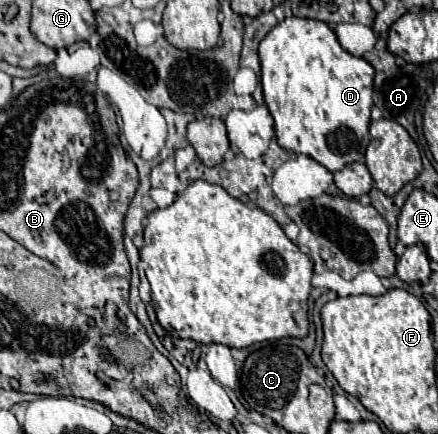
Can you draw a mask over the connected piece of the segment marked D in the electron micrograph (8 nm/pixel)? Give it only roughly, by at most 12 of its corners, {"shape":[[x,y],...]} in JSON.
{"shape":[[318,19],[260,43],[278,145],[328,171],[370,143],[374,67]]}

